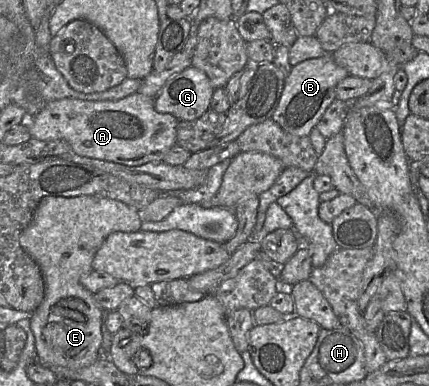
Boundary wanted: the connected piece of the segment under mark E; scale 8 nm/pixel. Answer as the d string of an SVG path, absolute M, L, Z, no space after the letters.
M45 196L39 201L30 223L20 233L18 239L22 249L39 265L44 278L44 298L29 318L39 364L46 367L63 366L78 369L91 365L99 358L103 341L103 309L95 301L93 293L81 285L80 278L93 271L94 255L109 234L118 231L136 232L141 230L141 225L138 210L108 197Z

